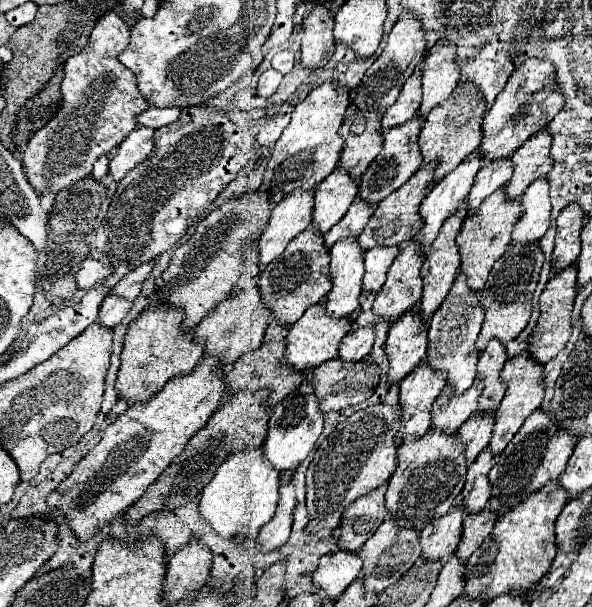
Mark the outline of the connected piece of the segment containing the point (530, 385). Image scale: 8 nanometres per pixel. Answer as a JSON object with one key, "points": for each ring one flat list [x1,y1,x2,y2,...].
{"points":[[521,352,515,358,509,358,505,362,505,368,501,372,501,382,507,384,505,396,495,412,495,424,493,424,493,436,489,442,489,450,493,452,493,456,499,456,505,446,509,444,509,440,517,434,517,430,521,428,521,424,527,420,527,416,531,412,535,412,543,400,543,366,535,364,529,356,529,352]]}

